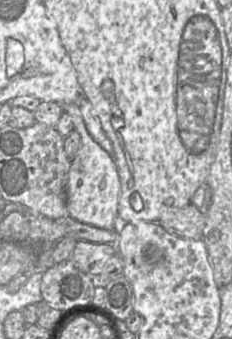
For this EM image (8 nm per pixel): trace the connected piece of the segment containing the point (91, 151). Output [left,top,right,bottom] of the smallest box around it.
[65,113,121,232]

